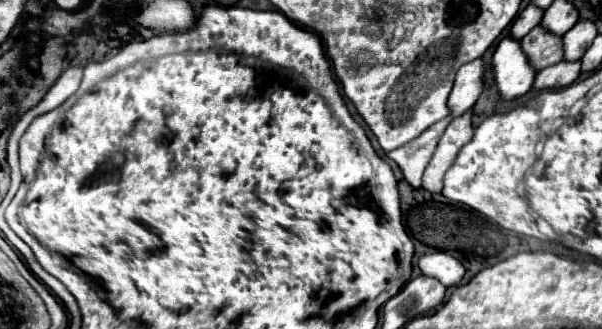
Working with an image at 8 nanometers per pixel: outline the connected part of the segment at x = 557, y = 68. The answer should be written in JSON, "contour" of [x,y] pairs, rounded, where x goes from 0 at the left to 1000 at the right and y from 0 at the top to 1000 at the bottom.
{"contour":[[[963,182],[953,188],[927,188],[920,201],[910,201],[904,213],[894,219],[890,249],[887,249],[887,274],[904,274],[904,267],[924,267],[924,261],[944,261],[953,243],[963,237]]]}

